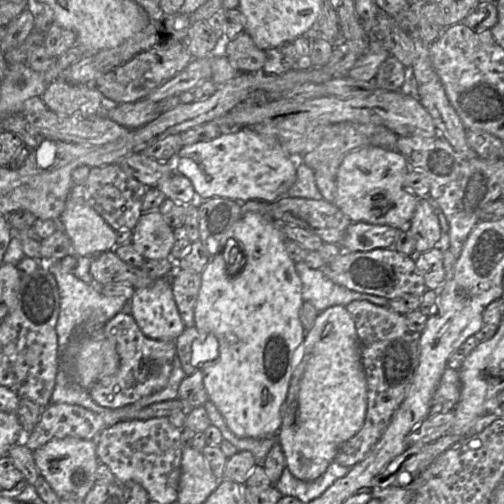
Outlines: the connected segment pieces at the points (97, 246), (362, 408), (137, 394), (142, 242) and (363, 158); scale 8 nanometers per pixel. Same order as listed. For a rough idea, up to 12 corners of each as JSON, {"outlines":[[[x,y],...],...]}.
{"outlines":[[[68,198],[60,220],[76,256],[117,246],[116,230]],[[331,306],[305,333],[281,407],[286,467],[314,481],[362,428],[355,322]],[[129,303],[105,324],[120,364],[87,390],[126,406],[166,386],[175,341],[145,336]],[[144,212],[131,244],[146,260],[170,258],[173,229]],[[353,150],[333,204],[351,222],[405,228],[418,198],[397,150]]]}

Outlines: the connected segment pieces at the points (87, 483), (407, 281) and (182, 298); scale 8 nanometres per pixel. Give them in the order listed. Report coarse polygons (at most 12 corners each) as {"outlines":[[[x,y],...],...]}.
{"outlines":[[[52,439],[33,451],[59,499],[95,484],[96,441]],[[343,252],[322,270],[338,285],[388,300],[423,296],[414,256]],[[173,268],[173,297],[185,327],[195,326],[201,275]]]}

